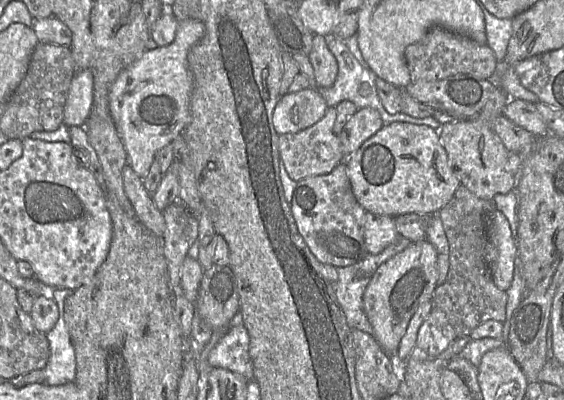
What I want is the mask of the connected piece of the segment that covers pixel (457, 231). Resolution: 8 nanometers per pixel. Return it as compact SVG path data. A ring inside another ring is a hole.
M461 185L450 202L438 212L449 242L449 271L445 283L435 288L432 304L433 308L446 314L457 337L469 336L476 327L489 320L506 321L507 294L494 284L489 271L487 219L495 209L493 200L480 199Z

